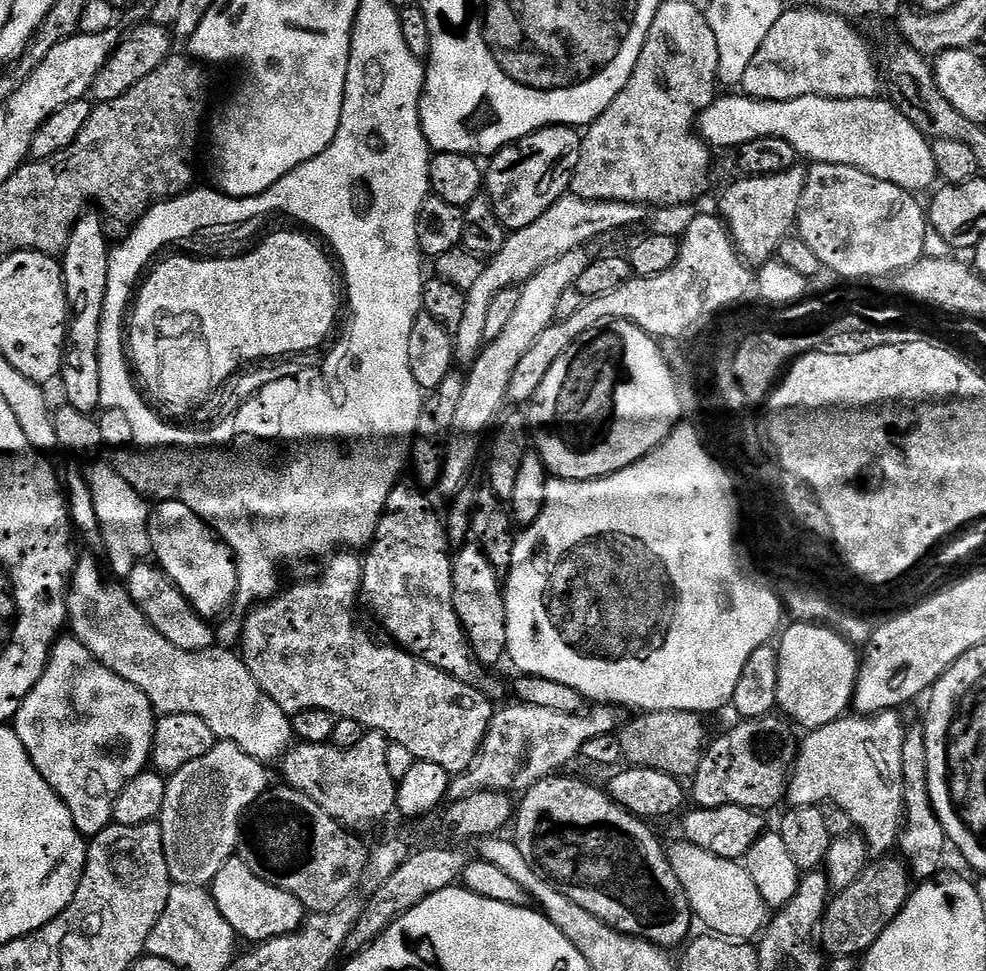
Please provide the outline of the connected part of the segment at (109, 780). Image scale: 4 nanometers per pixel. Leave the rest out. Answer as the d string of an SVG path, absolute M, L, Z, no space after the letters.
M64 634L53 644L42 678L38 678L34 690L26 694L16 711L14 730L22 746L26 746L26 754L30 754L38 774L42 774L66 802L76 829L85 838L91 838L113 823L112 807L118 794L149 767L157 719L158 713L150 698L146 698L138 686L126 682L126 678L118 678L114 670L106 670L75 636Z

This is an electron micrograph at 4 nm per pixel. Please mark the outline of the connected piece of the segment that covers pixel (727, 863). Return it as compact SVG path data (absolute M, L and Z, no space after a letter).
M679 842L667 849L668 861L672 863L674 874L678 874L678 882L682 882L682 890L686 890L686 898L692 907L693 917L705 924L709 933L724 936L727 940L752 942L763 933L769 919L770 909L765 904L762 894L758 894L758 886L754 886L754 878L750 878L747 867L741 861L718 858L718 854L710 854L698 846L687 842Z

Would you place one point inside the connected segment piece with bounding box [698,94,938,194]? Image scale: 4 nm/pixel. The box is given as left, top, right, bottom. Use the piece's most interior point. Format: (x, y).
(871, 134)

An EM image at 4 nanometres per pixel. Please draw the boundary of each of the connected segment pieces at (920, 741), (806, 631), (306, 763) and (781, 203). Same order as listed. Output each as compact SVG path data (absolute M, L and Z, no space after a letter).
M923 723L909 727L902 742L902 786L904 787L904 813L900 819L900 833L896 848L913 877L923 882L941 875L944 851L949 851L948 835L932 805L930 798L930 778L926 762L926 738Z
M794 622L792 624L790 627L787 625L779 637L781 640L777 649L779 654L777 707L783 715L799 727L804 726L806 730L821 728L840 719L849 709L853 690L856 688L860 656L847 637L826 628L827 625L816 622Z
M371 730L365 731L362 742L350 750L336 748L331 742L297 743L283 761L287 787L297 788L307 796L313 795L312 784L320 788L320 805L349 830L361 830L367 824L376 824L396 812L398 782L390 774L387 762L389 743L387 736Z
M797 166L782 174L744 176L721 194L719 215L728 227L728 235L732 237L736 251L749 265L759 266L773 259L779 253L782 242L789 239L796 226L805 175L805 169Z

